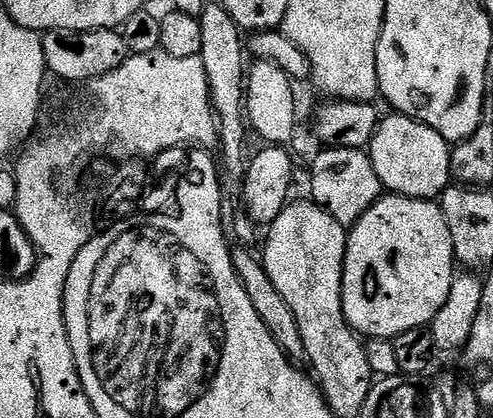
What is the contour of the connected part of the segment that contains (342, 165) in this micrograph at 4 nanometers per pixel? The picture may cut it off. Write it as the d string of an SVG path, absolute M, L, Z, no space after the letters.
M330 147L320 149L312 159L312 192L310 198L334 221L338 221L345 229L351 229L382 198L382 188L378 173L374 173L372 158L367 150L342 149Z

